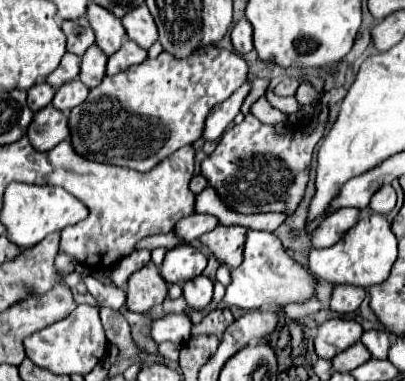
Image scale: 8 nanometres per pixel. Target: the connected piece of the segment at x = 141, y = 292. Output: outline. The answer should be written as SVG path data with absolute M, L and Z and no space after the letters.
M149 262L129 278L127 308L131 312L149 312L153 306L167 298L167 282L161 278L159 268Z

